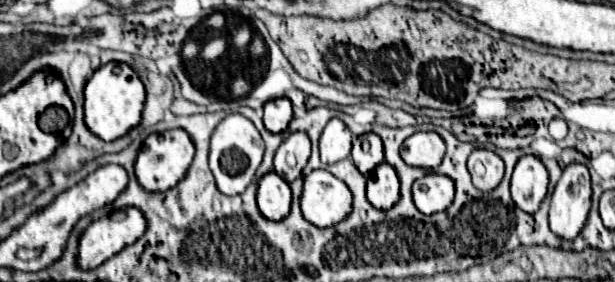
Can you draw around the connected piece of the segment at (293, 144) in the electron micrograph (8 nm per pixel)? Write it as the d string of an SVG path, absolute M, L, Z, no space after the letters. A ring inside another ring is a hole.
M290 133L290 137L278 147L274 157L274 171L284 181L292 183L302 175L310 157L310 139L306 133Z

